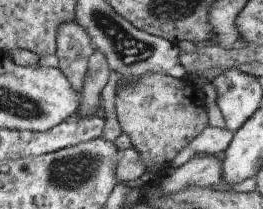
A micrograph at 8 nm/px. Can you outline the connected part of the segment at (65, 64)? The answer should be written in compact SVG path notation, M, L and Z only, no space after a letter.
M76 21L62 22L56 30L58 68L66 74L71 87L80 94L88 70L90 56L95 48L91 38Z

